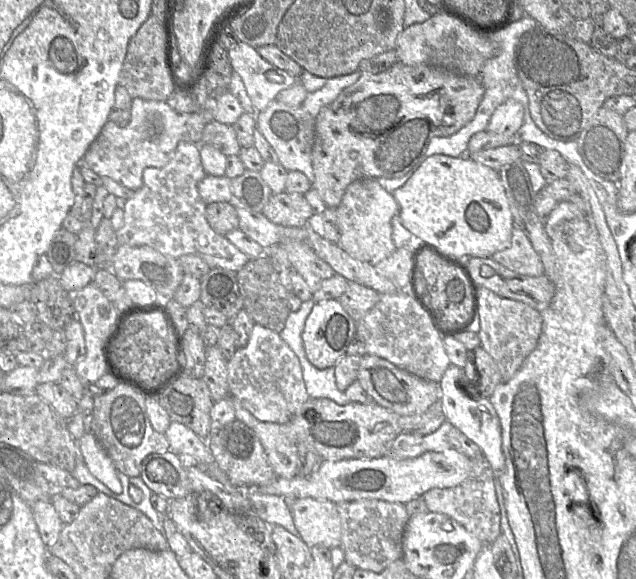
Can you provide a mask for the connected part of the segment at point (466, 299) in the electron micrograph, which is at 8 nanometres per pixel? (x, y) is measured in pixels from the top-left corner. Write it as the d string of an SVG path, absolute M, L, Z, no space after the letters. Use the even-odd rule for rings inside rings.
M422 250L417 257L417 271L425 279L425 301L429 304L441 325L446 329L463 326L470 317L472 298L468 282L456 267L444 262L429 250Z

